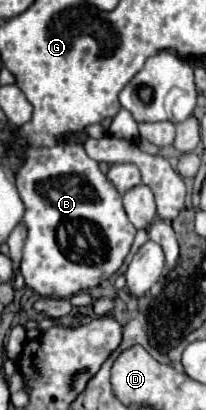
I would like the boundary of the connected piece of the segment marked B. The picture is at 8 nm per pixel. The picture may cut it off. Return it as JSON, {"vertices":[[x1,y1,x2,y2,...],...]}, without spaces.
{"vertices":[[58,144,54,148,30,148,24,154,24,164,16,172,16,188,26,206,22,224,28,228,20,272,26,286,42,296,70,298,80,290,96,288,116,274,130,252,136,236,134,224,122,208,122,196,110,188,110,182,100,172,82,144]]}

